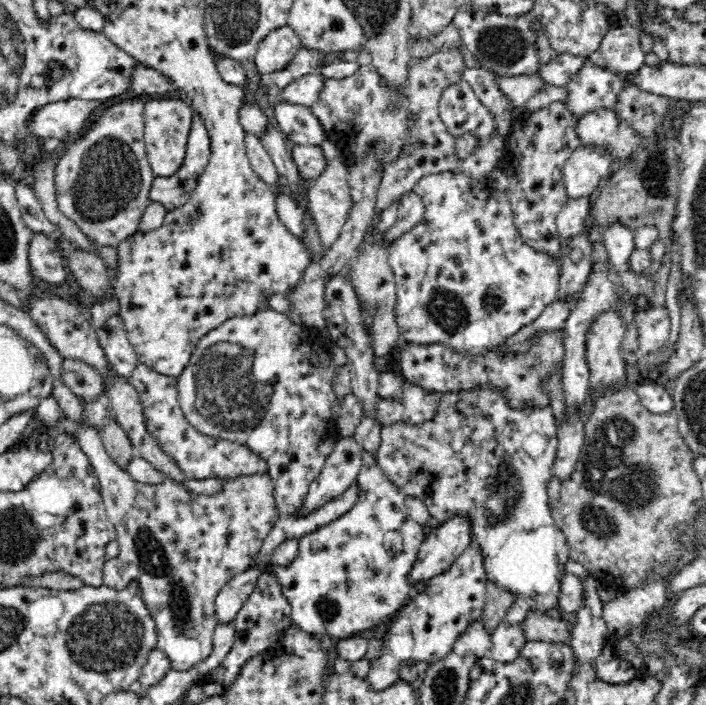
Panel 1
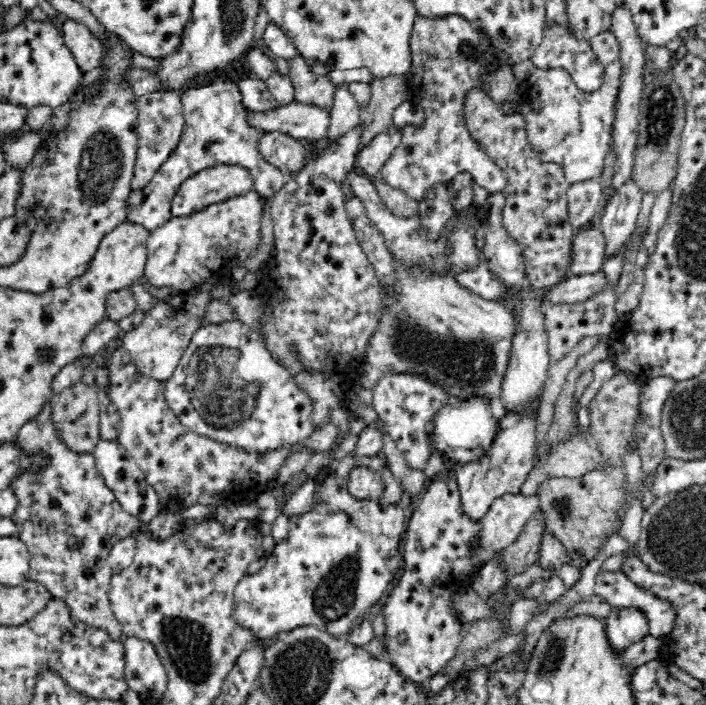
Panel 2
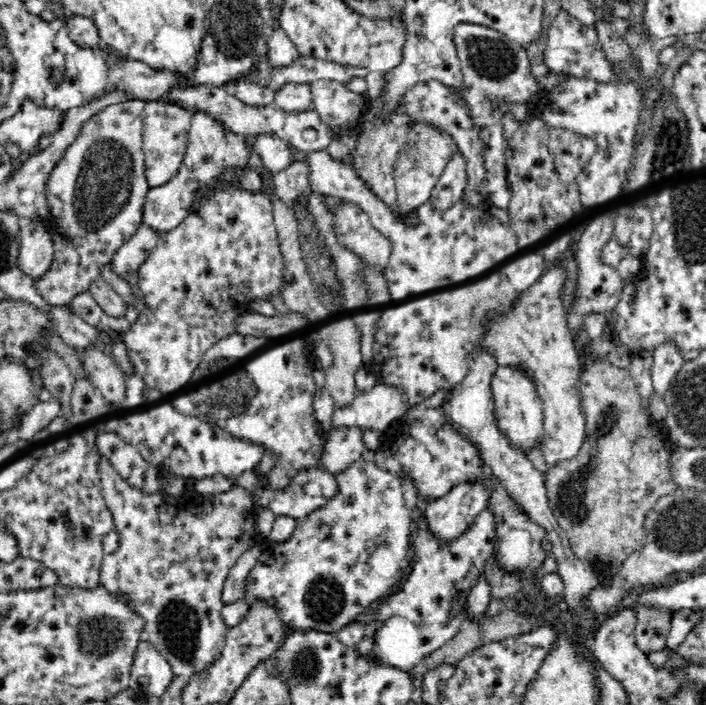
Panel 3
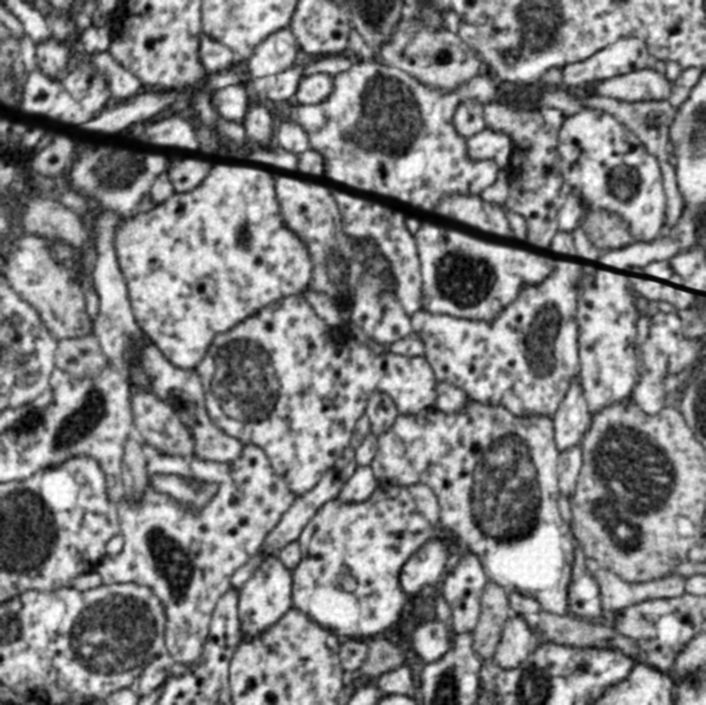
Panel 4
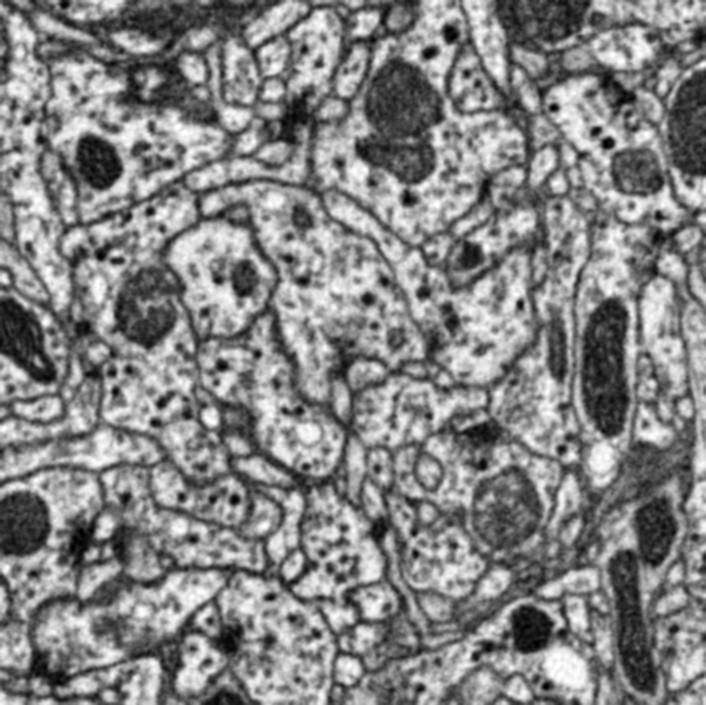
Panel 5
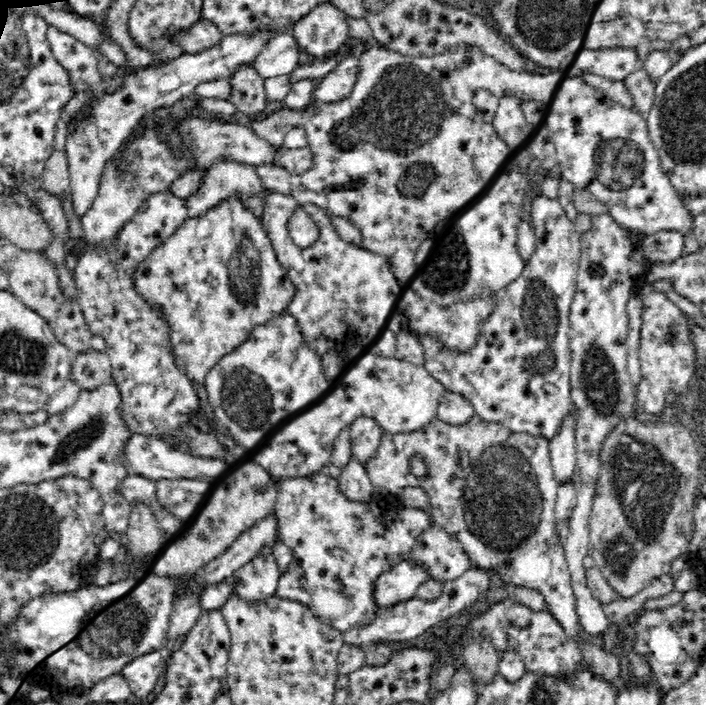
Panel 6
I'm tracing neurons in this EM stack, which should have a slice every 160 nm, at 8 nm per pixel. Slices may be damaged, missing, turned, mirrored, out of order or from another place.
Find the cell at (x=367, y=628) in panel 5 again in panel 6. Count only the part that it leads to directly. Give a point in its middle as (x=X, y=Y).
(x=408, y=620)

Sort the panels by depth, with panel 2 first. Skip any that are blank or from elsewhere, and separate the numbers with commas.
2, 3, 1, 4, 6, 5

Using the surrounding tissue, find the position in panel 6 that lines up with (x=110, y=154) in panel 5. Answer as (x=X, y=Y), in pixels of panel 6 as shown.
(x=120, y=155)

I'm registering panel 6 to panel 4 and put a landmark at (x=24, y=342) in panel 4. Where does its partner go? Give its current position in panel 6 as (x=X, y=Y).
(x=28, y=359)

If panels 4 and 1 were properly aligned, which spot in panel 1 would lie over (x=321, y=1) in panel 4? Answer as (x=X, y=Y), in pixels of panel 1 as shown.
(x=324, y=0)

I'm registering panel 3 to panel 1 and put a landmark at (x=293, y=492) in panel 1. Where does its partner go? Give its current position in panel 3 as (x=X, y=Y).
(x=289, y=482)

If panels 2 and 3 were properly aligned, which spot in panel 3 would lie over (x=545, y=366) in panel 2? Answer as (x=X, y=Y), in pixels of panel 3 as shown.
(x=540, y=354)

